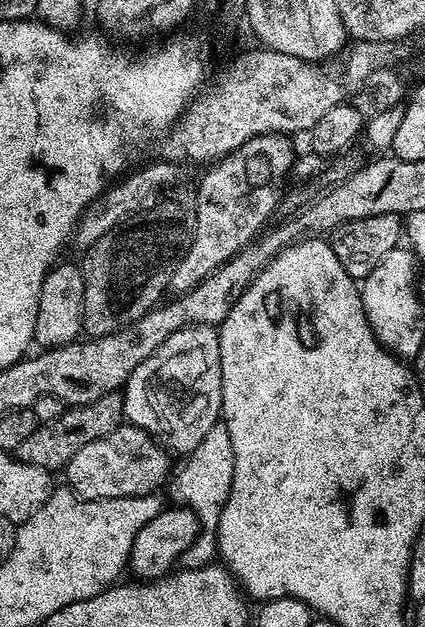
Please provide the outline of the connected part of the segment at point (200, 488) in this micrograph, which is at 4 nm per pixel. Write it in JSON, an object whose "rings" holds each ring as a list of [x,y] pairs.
{"rings":[[[218,424],[203,436],[201,443],[184,459],[181,467],[176,467],[168,483],[169,494],[178,506],[184,506],[197,518],[197,535],[187,548],[183,562],[186,567],[210,565],[218,557],[217,525],[219,516],[227,504],[231,492],[231,480],[235,476],[235,448],[231,448],[231,436],[227,436],[227,426]]]}

